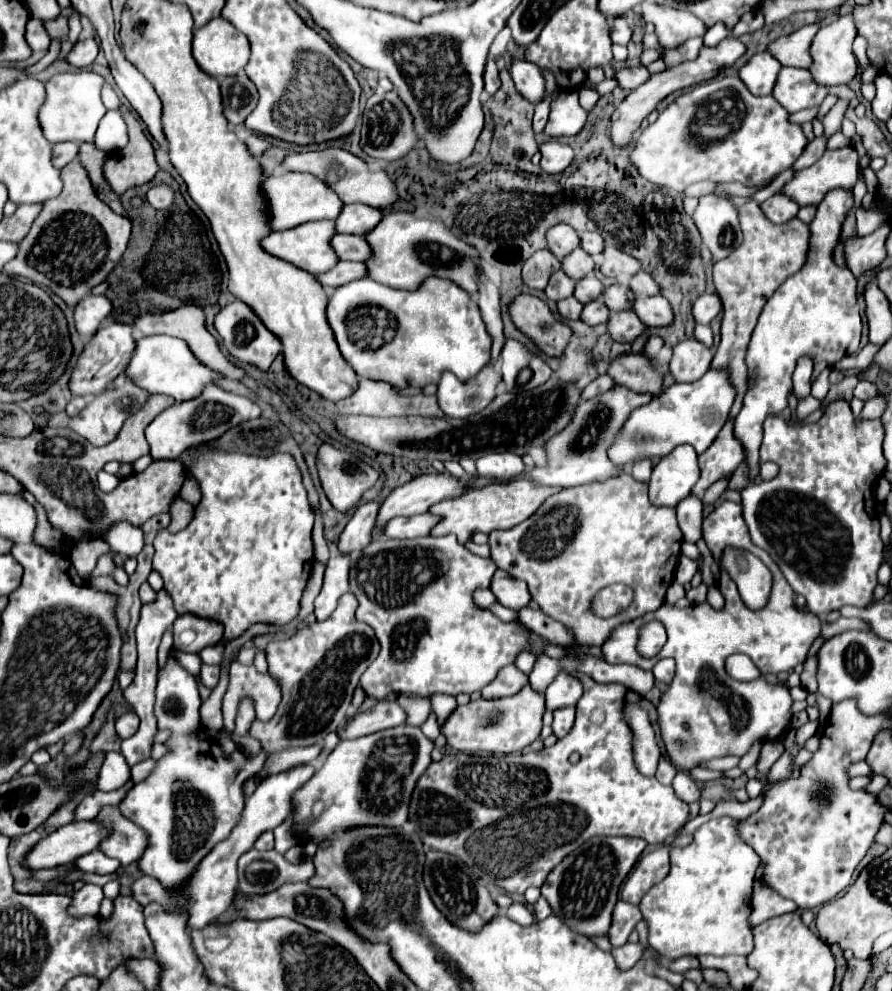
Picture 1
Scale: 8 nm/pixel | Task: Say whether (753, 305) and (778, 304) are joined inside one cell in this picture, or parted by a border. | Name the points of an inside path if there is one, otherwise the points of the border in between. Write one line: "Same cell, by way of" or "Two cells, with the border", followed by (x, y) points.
Two cells, with the border (746, 359), (753, 331), (757, 326), (759, 315), (763, 312), (767, 301), (771, 299), (775, 291), (791, 275), (801, 270), (807, 258)

